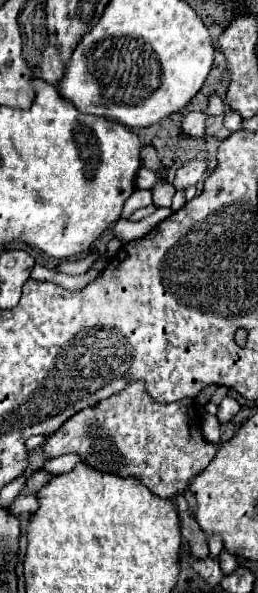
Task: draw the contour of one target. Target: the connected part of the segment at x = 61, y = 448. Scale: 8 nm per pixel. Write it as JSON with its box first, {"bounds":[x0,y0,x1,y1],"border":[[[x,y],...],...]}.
{"bounds":[48,381,216,499],"border":[[[138,381],[92,407],[84,407],[52,437],[48,437],[48,457],[68,453],[82,455],[86,465],[92,469],[138,479],[150,489],[150,493],[172,499],[174,495],[184,493],[190,479],[212,461],[216,455],[216,445],[204,441],[202,419],[192,399],[166,405],[156,403],[152,397],[148,397],[144,383]]]}

